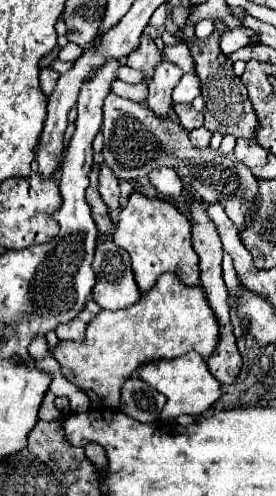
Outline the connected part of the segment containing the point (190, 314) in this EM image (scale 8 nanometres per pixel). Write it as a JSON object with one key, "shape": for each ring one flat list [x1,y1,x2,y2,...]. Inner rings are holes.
{"shape":[[165,272,159,276,157,284,141,296,139,302,135,302,129,308,123,310,101,310,87,326,87,334,83,342,59,342,57,350,51,352,57,362,61,364,61,372,67,380,71,380,75,386,83,390,93,390,97,396,105,400,107,406,119,408,121,404,121,386,123,382,139,368,139,364,145,364,149,360,159,360,159,358,179,358,191,350,199,352,203,358,209,358,219,342,219,322,209,306,207,294,201,284,187,286,179,280,177,274]]}

